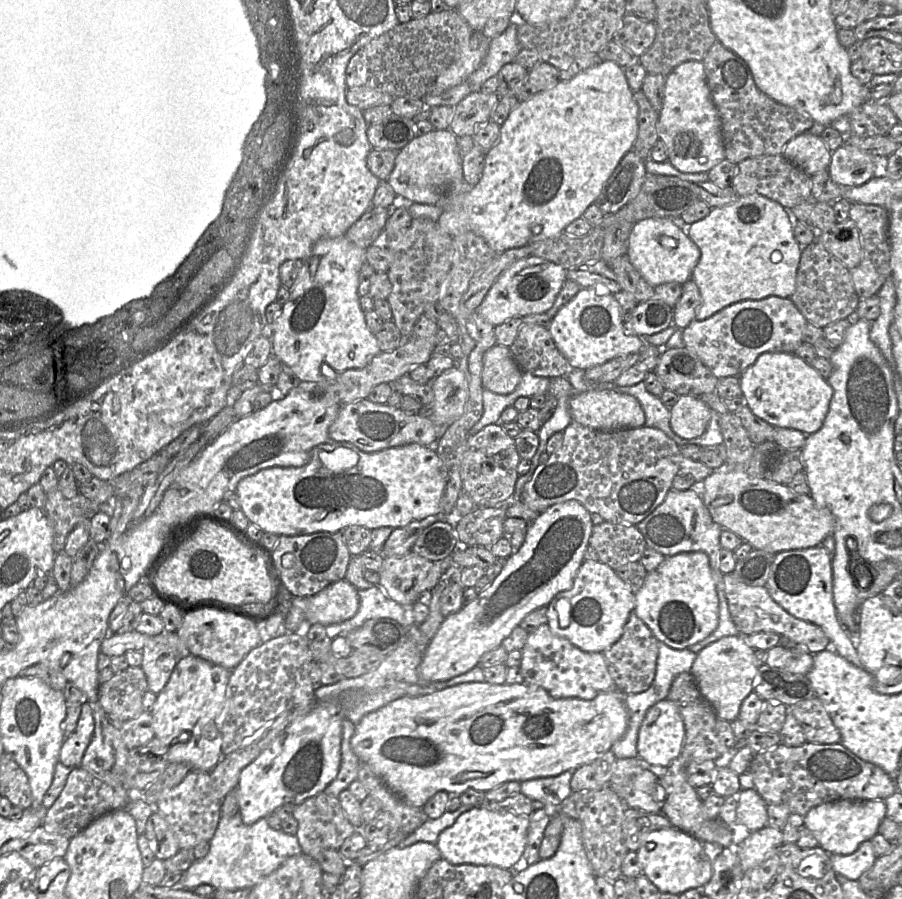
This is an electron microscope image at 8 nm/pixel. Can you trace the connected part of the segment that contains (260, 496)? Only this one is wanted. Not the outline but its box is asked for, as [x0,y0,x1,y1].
[235,442,445,536]

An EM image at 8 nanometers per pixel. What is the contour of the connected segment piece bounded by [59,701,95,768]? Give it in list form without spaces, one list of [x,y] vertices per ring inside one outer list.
[[[84,701],[75,730],[61,747],[59,763],[70,768],[79,767],[93,737],[94,728],[95,721],[91,706],[87,701]]]

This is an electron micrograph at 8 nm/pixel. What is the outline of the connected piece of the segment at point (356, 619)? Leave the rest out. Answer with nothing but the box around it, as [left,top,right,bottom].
[326,586,412,639]

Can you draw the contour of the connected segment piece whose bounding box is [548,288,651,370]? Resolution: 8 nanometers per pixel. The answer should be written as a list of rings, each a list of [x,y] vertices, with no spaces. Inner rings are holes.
[[[581,288],[555,314],[548,331],[570,366],[581,370],[604,364],[620,355],[639,353],[646,345],[651,345],[626,328],[614,295],[594,288]]]

